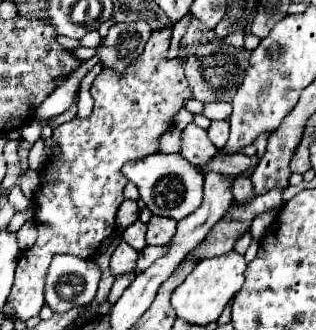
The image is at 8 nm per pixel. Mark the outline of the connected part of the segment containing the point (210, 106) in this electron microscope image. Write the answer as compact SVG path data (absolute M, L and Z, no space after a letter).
M207 103L203 115L209 119L229 119L231 117L231 105L229 103Z

